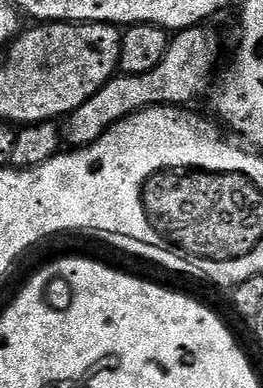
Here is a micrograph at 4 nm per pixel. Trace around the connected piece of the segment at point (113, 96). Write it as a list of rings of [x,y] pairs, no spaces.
[[[195,27],[175,32],[170,39],[170,49],[160,59],[160,64],[147,71],[145,75],[128,75],[123,73],[110,78],[96,91],[75,113],[65,118],[64,141],[67,146],[81,147],[96,143],[104,131],[108,131],[118,121],[128,115],[138,113],[149,105],[189,106],[190,100],[197,93],[205,91],[210,83],[210,76],[218,65],[218,41],[206,30],[206,27]]]

